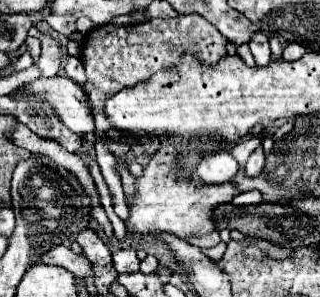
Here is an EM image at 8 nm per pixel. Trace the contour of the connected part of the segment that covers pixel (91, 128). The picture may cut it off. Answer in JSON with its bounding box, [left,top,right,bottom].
[24,76,96,134]

